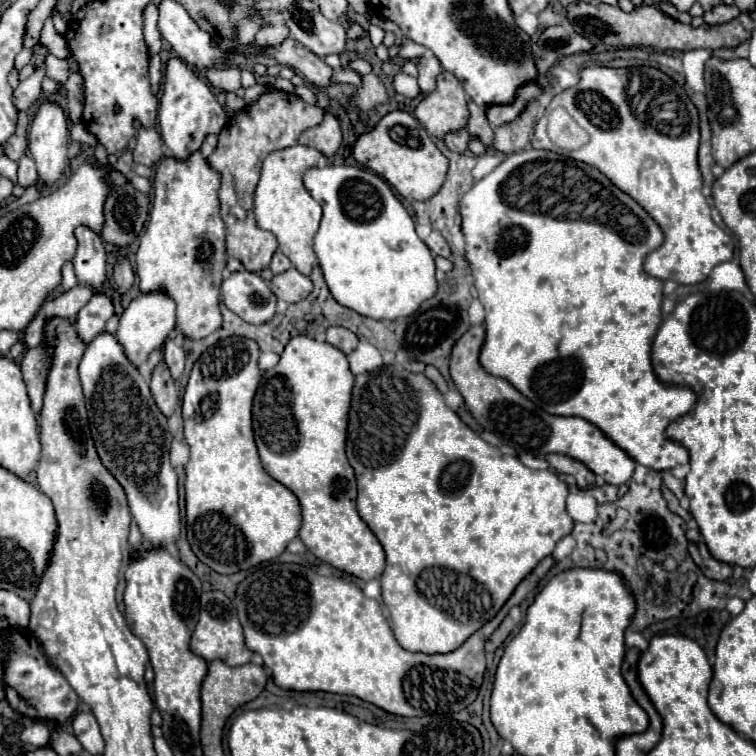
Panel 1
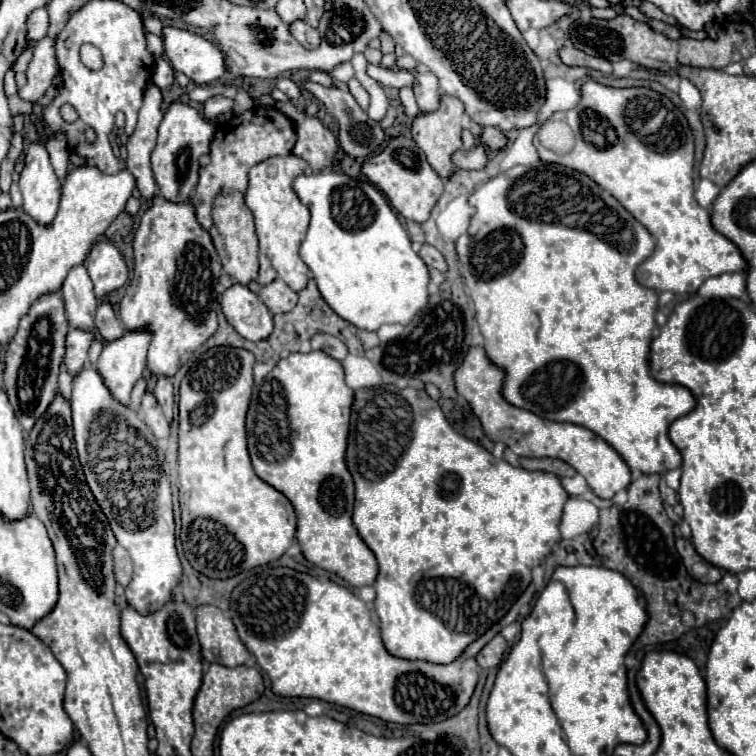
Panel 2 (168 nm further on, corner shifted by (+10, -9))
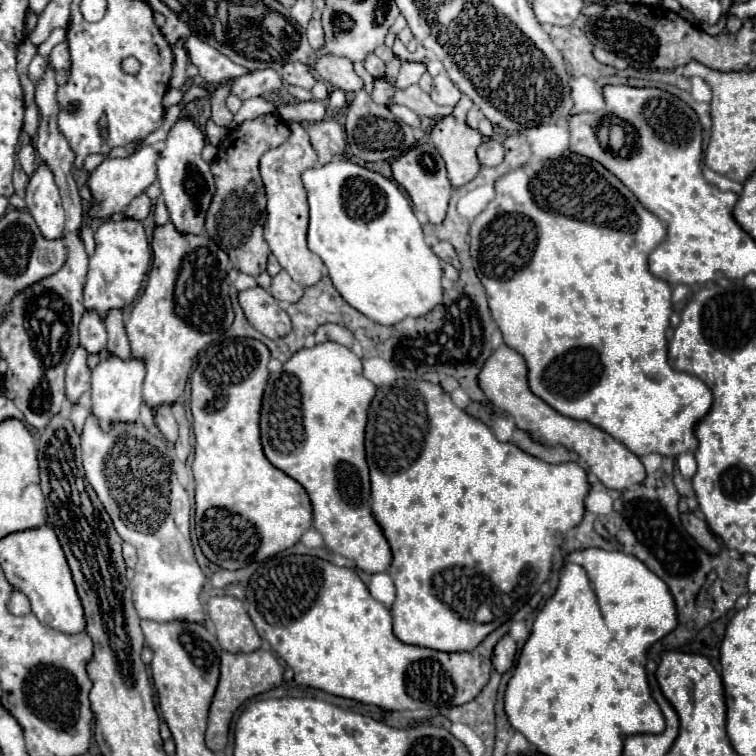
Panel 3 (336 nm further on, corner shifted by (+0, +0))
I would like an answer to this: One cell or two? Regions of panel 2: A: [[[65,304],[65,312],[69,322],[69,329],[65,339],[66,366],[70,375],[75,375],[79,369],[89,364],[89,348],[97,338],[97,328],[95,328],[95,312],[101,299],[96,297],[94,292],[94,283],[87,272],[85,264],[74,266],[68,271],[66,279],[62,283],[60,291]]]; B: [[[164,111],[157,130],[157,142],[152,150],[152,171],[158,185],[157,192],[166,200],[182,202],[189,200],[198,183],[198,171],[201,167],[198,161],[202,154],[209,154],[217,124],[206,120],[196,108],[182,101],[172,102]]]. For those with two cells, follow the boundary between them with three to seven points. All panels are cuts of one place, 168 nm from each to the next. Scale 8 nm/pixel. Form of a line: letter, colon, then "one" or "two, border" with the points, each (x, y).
A: two, border (69, 327), (80, 327), (96, 332)
B: one

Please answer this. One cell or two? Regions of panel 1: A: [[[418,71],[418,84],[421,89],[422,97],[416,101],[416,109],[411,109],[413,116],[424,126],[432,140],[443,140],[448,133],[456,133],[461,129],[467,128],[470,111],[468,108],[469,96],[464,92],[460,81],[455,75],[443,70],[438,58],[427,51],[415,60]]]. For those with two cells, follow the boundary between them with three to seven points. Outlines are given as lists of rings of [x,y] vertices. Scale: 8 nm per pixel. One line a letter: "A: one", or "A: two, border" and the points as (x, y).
A: two, border (442, 69), (437, 77), (435, 87), (422, 96)

